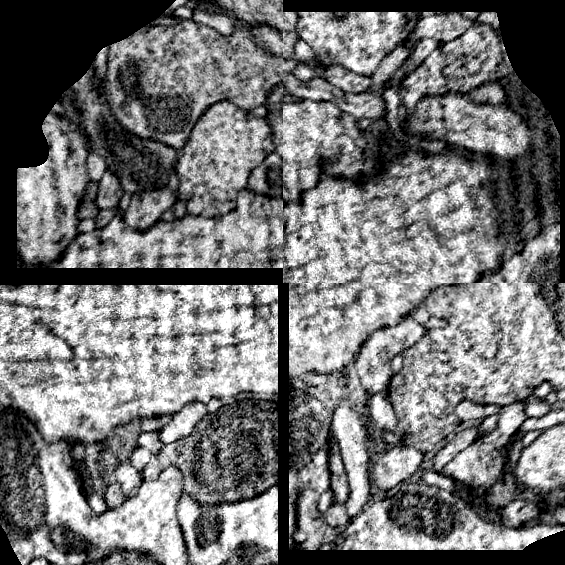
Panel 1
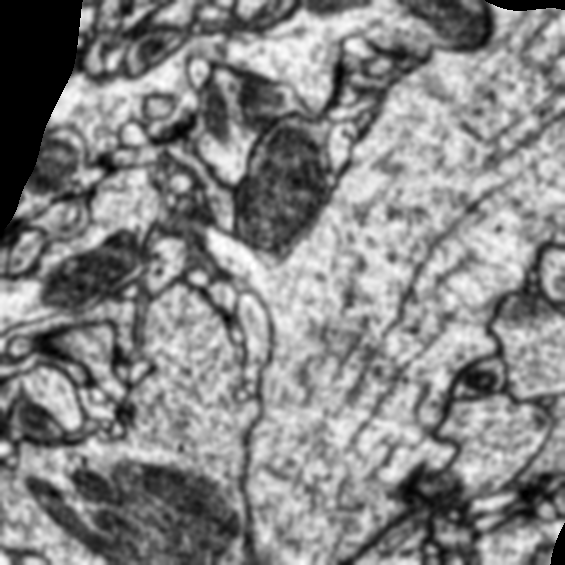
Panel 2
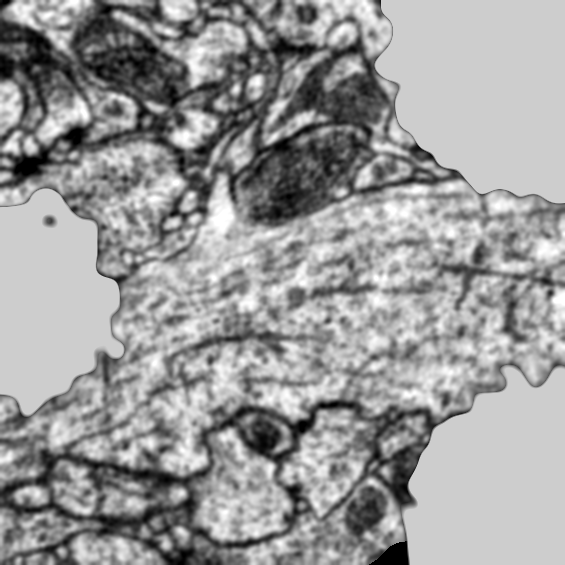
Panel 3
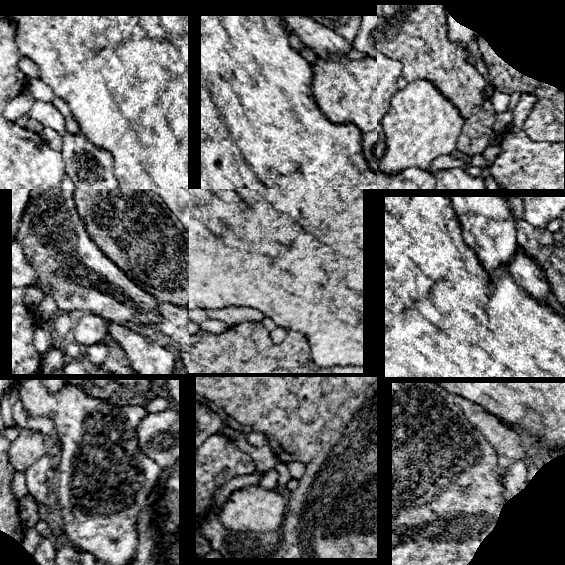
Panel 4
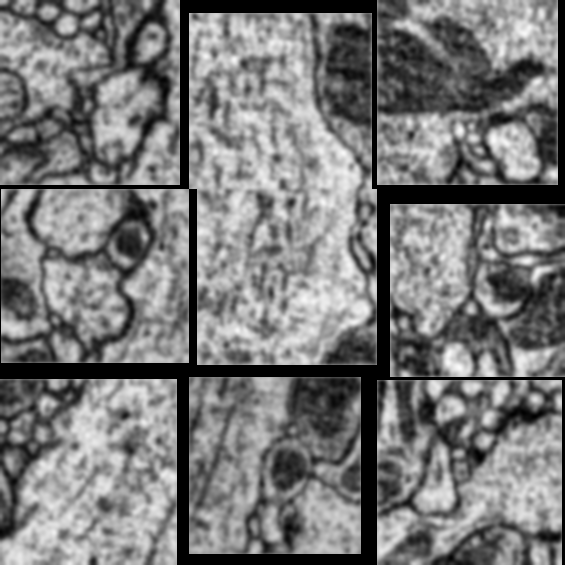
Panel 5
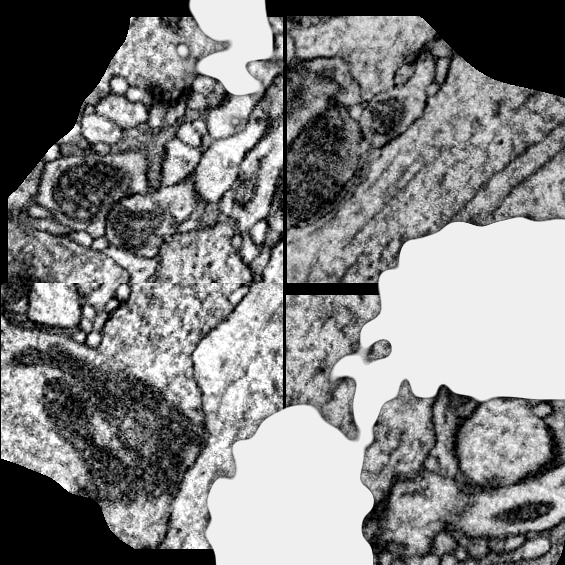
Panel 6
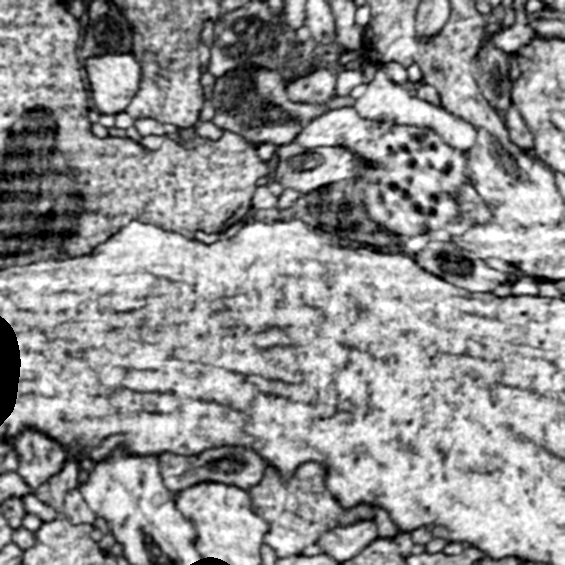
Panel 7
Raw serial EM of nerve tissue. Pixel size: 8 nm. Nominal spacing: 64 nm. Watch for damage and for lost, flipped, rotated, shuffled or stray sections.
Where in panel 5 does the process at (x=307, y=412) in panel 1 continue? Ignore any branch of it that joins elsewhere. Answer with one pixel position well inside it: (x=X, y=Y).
(x=330, y=403)

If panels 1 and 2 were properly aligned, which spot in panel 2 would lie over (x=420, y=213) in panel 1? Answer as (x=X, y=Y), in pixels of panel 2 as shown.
(x=325, y=492)

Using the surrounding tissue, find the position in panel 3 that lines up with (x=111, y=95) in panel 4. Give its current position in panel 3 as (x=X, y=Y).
(x=436, y=224)

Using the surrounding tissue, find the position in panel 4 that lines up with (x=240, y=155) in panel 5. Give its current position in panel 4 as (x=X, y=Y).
(x=416, y=288)

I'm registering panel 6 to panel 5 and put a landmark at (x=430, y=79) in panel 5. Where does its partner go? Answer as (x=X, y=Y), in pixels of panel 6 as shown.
(x=101, y=394)

